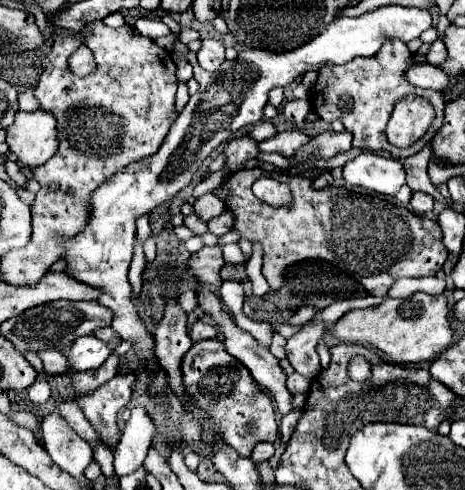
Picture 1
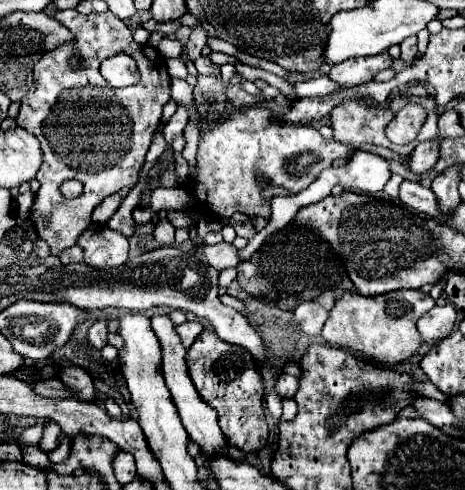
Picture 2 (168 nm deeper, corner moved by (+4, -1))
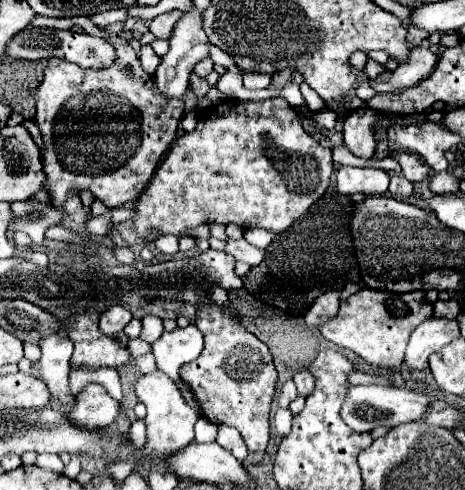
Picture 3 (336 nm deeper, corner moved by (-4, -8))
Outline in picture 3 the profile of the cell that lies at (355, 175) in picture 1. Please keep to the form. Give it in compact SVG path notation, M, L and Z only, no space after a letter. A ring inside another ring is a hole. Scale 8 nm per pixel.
M338 166L334 170L338 184L336 190L340 194L384 194L388 190L388 174L376 168L356 168L356 166Z

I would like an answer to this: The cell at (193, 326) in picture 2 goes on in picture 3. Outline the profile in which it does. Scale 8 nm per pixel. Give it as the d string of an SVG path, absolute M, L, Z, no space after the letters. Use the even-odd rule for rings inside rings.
M194 324L186 328L176 328L172 332L164 332L152 344L158 370L162 370L174 384L178 384L180 366L196 360L202 352L202 344L202 332Z

